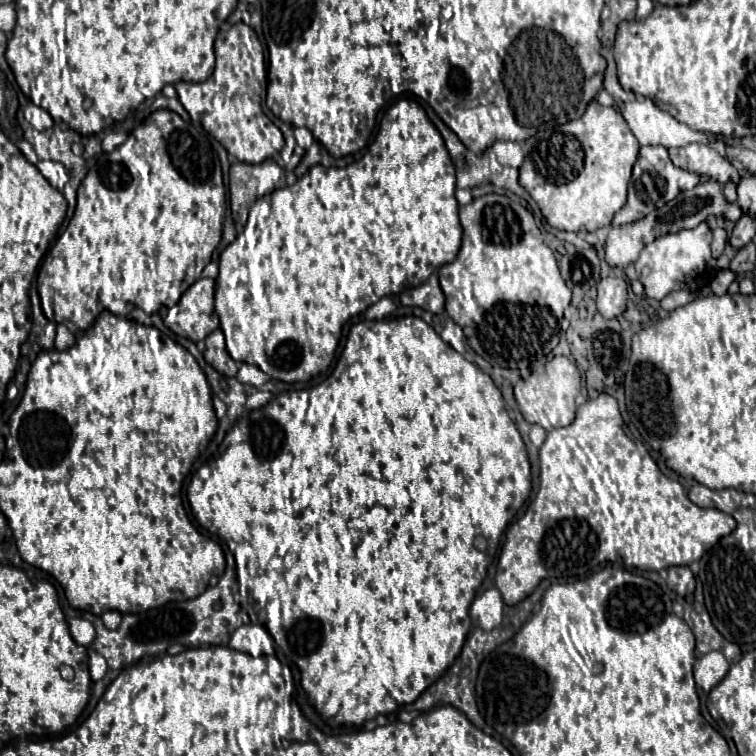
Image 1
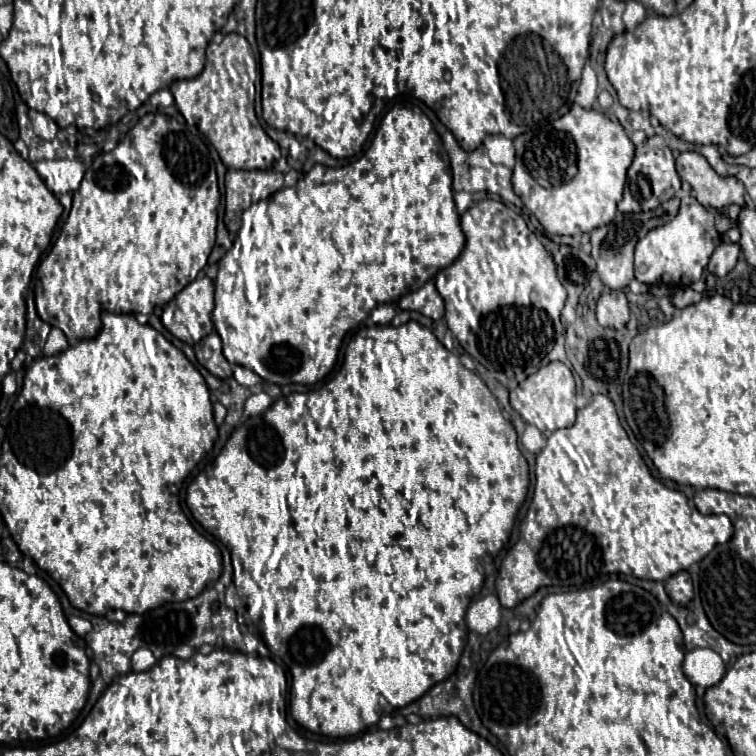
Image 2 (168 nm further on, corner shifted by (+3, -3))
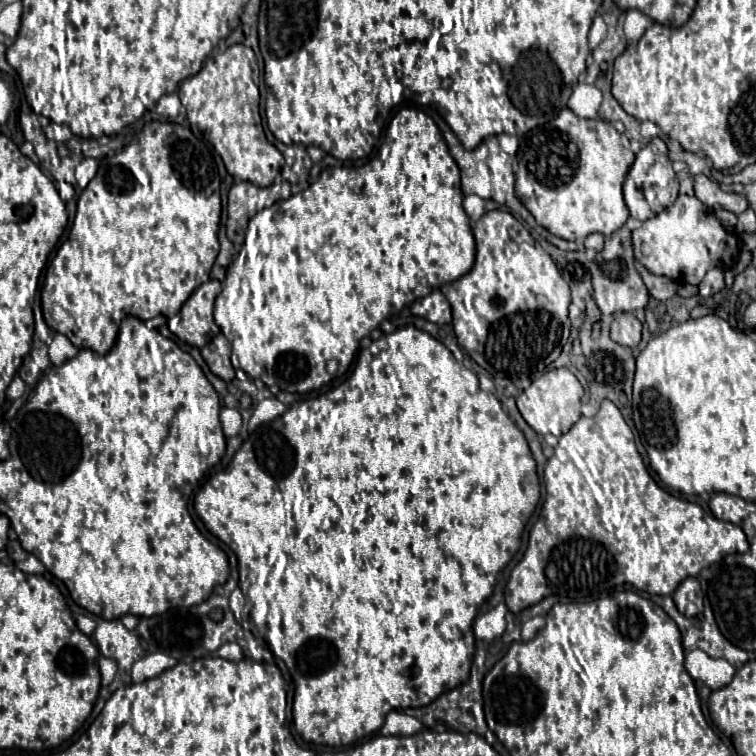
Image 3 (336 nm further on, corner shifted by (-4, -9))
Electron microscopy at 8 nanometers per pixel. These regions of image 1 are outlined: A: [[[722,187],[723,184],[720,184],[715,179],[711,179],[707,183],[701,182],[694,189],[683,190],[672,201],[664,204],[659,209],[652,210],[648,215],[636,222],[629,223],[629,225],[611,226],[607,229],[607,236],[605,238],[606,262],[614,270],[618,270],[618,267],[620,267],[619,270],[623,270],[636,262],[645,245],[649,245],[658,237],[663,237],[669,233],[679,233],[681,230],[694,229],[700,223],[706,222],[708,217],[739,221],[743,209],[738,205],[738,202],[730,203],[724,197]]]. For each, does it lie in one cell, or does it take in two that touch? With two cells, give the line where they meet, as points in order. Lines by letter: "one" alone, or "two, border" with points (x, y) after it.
A: one

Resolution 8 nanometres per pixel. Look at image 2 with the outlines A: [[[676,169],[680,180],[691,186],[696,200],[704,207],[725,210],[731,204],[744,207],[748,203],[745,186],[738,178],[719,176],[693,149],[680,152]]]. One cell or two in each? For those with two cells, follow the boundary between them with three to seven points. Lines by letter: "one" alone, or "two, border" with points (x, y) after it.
A: one

